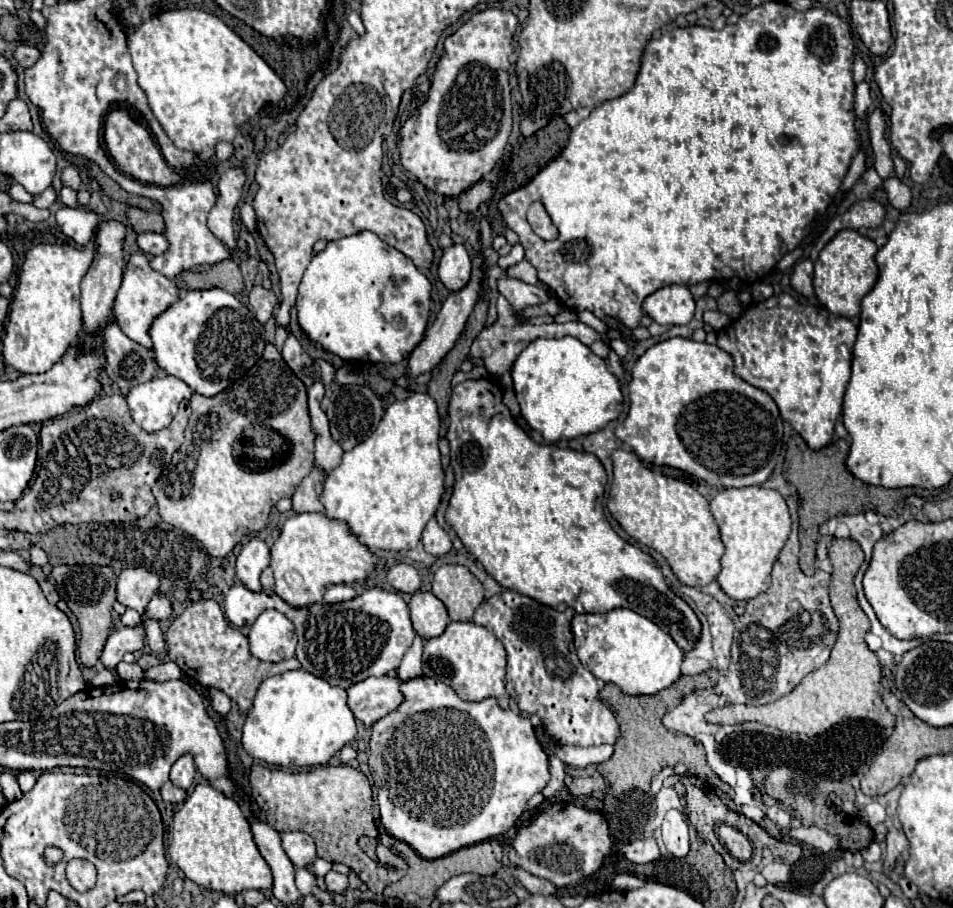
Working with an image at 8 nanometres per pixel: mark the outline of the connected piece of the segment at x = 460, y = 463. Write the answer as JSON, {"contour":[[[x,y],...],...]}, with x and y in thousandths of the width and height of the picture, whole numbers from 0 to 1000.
{"contour":[[[512,416],[481,423],[474,430],[470,456],[472,469],[468,482],[472,485],[472,507],[478,531],[468,573],[478,584],[489,606],[502,615],[525,645],[558,656],[583,672],[602,670],[604,674],[634,676],[644,670],[661,670],[701,696],[718,718],[728,716],[737,696],[728,672],[699,645],[688,617],[653,595],[636,573],[636,518],[623,500],[562,489],[529,447],[525,425]]]}

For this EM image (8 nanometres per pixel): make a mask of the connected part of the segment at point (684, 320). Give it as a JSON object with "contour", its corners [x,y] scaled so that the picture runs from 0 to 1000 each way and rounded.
{"contour":[[[697,315],[684,322],[674,341],[690,357],[722,357],[728,348],[728,328],[720,315]]]}

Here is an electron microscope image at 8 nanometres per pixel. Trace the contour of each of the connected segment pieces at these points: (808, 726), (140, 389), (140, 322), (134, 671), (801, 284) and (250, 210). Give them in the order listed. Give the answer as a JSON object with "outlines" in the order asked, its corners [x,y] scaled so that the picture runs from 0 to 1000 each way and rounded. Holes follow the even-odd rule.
{"outlines":[[[[873,595],[871,619],[875,623],[871,641],[871,661],[873,670],[881,685],[881,696],[873,714],[871,727],[858,738],[850,740],[827,767],[802,778],[762,778],[758,782],[747,782],[741,786],[741,793],[747,797],[776,797],[776,795],[797,795],[821,806],[829,808],[848,808],[858,811],[869,802],[877,800],[890,791],[913,791],[923,800],[938,797],[938,789],[932,784],[923,767],[925,733],[919,720],[909,711],[909,696],[913,694],[913,683],[900,665],[896,634],[907,619],[907,608],[898,595]],[[936,791],[936,793],[934,793]]],[[[172,414],[136,427],[130,438],[136,449],[139,463],[151,474],[164,476],[174,471],[183,463],[187,445],[199,436],[201,430],[189,416]]],[[[143,278],[134,286],[134,293],[132,293],[132,300],[130,300],[130,306],[128,306],[128,315],[126,315],[122,333],[120,333],[120,348],[124,352],[124,359],[128,361],[128,366],[134,372],[139,372],[141,377],[159,385],[159,374],[157,374],[157,368],[155,368],[157,359],[185,330],[187,330],[185,313],[178,306],[168,304],[166,300],[159,300],[159,295],[155,291],[155,282],[149,280],[149,278]]],[[[126,729],[124,733],[122,733],[122,738],[124,738],[124,742],[126,742],[126,747],[132,751],[132,749],[149,749],[151,747],[151,740],[149,740],[149,736],[145,733],[145,731],[132,731],[132,729]]],[[[839,286],[839,289],[833,293],[831,306],[829,306],[831,317],[833,317],[837,324],[846,326],[846,328],[852,328],[852,326],[854,326],[852,300],[854,300],[854,291],[852,291],[850,286]]],[[[256,224],[252,230],[252,241],[261,256],[267,256],[270,252],[269,236],[265,227],[261,224]]]]}

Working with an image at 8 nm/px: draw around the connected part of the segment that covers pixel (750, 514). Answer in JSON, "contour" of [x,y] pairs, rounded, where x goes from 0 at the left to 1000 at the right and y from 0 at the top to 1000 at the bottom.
{"contour":[[[802,535],[762,537],[745,553],[745,562],[756,579],[758,597],[762,601],[758,630],[753,634],[756,648],[770,661],[793,659],[806,650],[810,621],[814,619],[831,581],[829,562],[821,544]]]}

